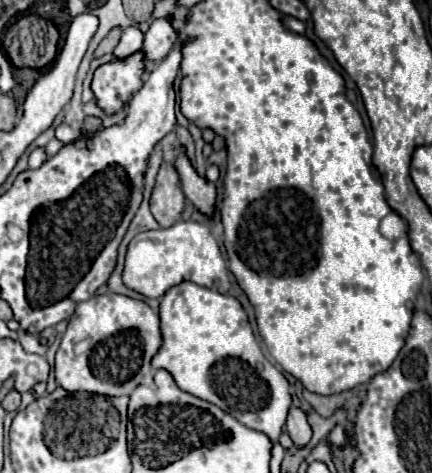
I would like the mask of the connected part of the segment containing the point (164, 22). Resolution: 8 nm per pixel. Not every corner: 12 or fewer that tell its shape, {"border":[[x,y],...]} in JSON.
{"border":[[168,18],[150,24],[144,60],[162,62],[178,42]]}

